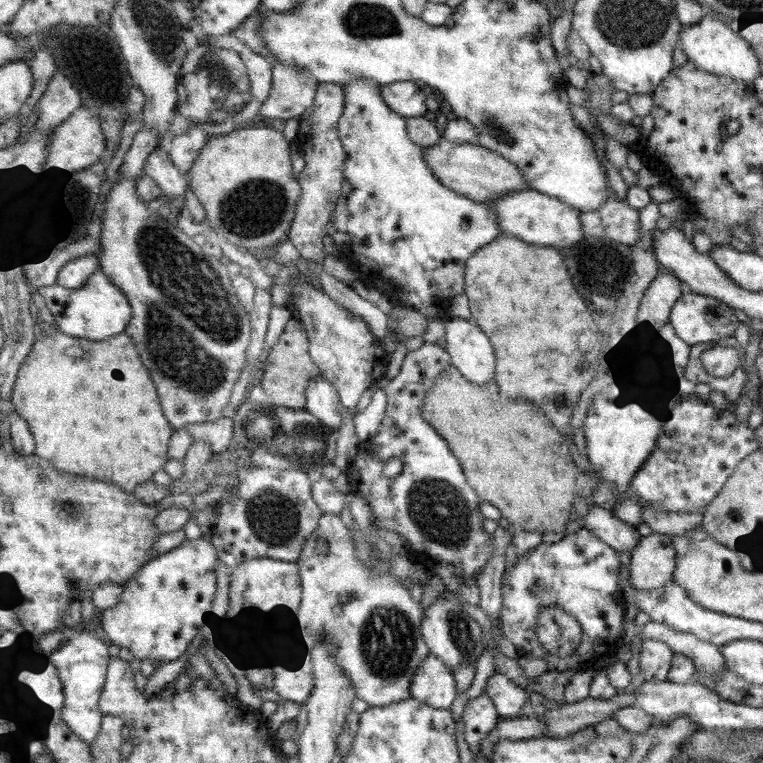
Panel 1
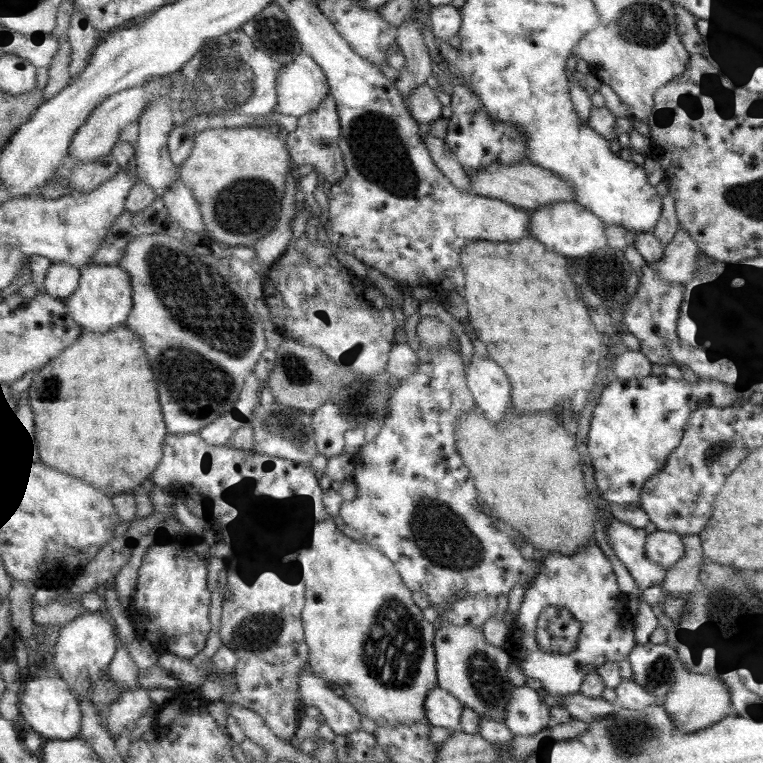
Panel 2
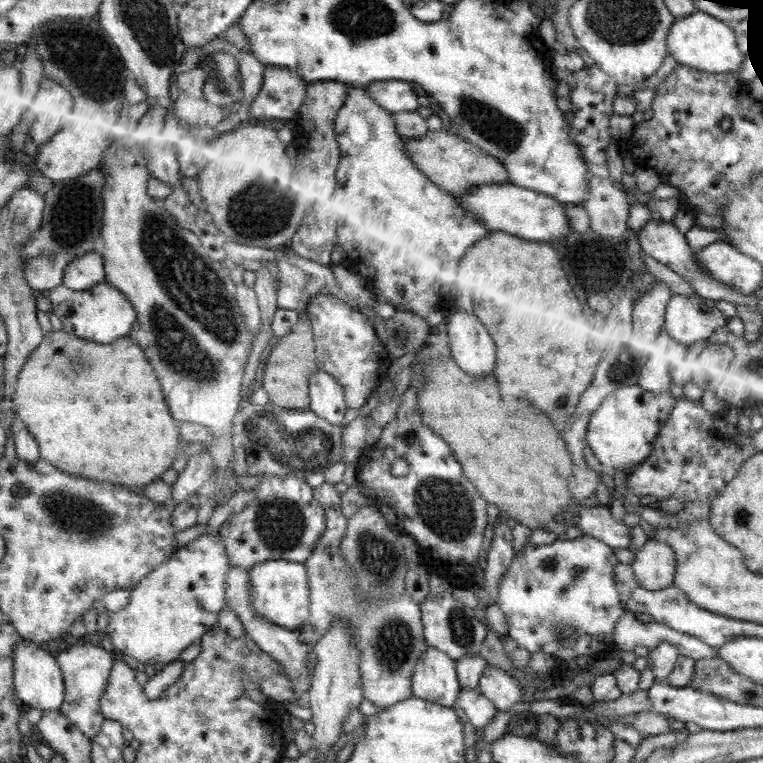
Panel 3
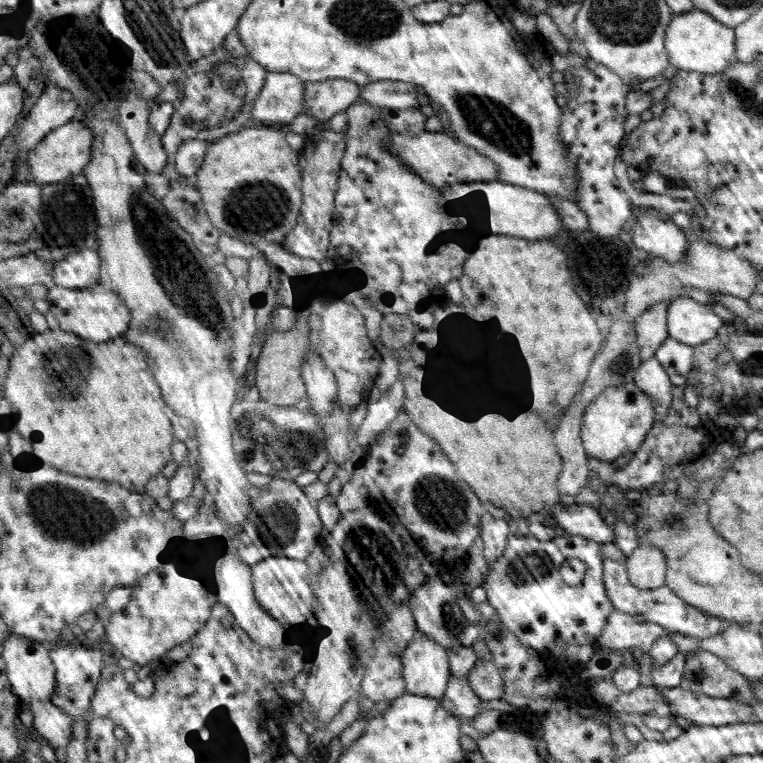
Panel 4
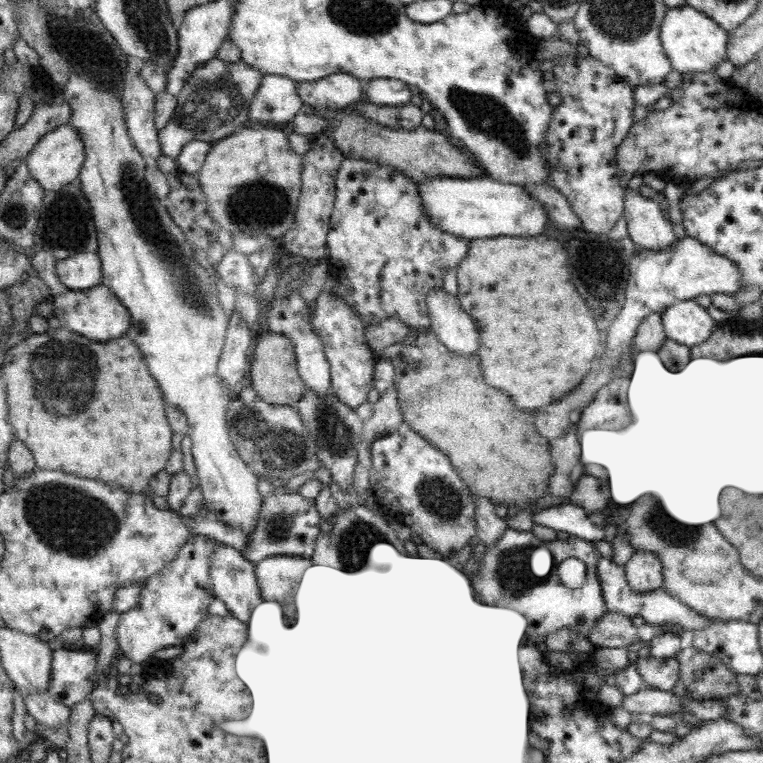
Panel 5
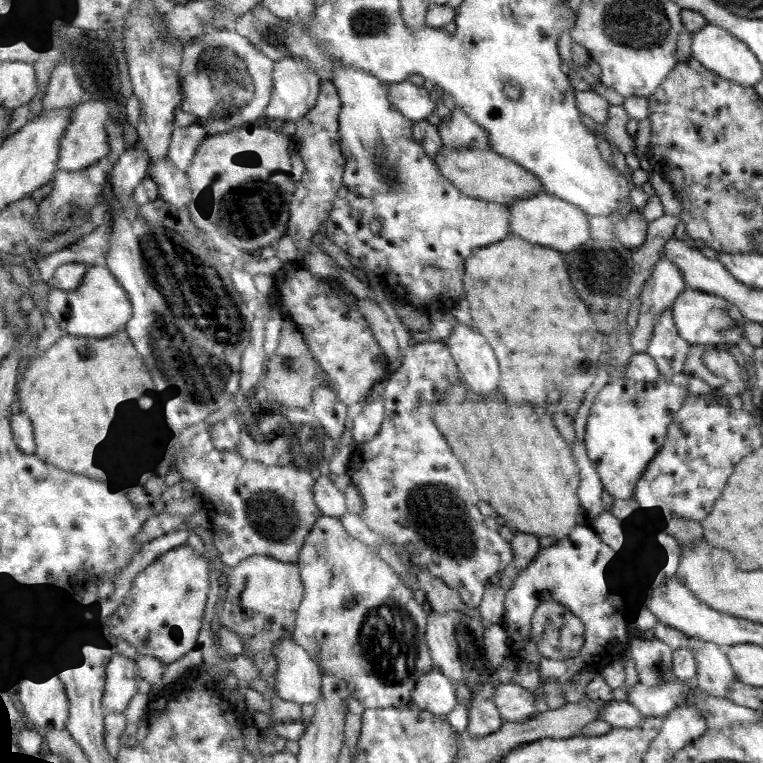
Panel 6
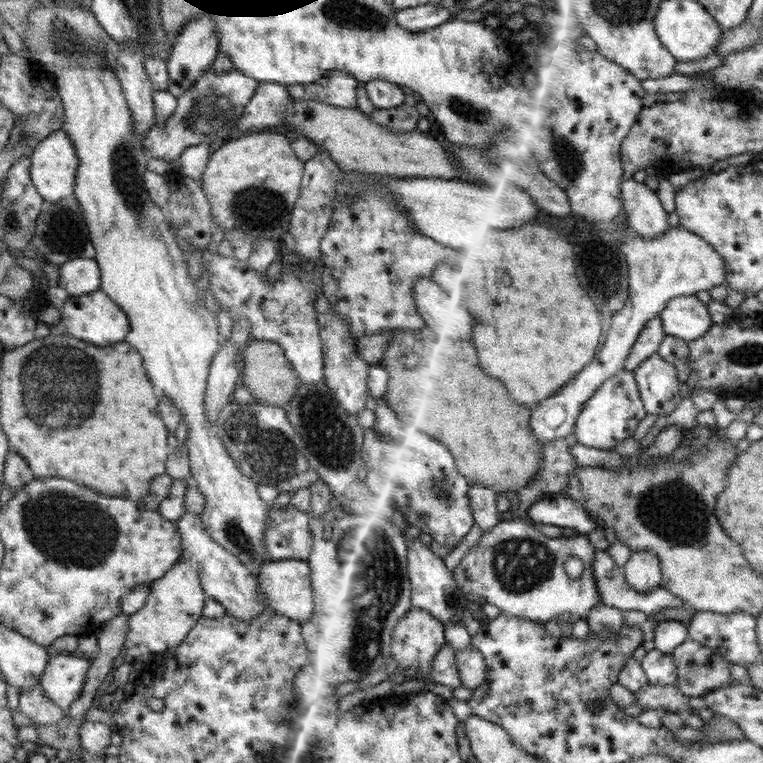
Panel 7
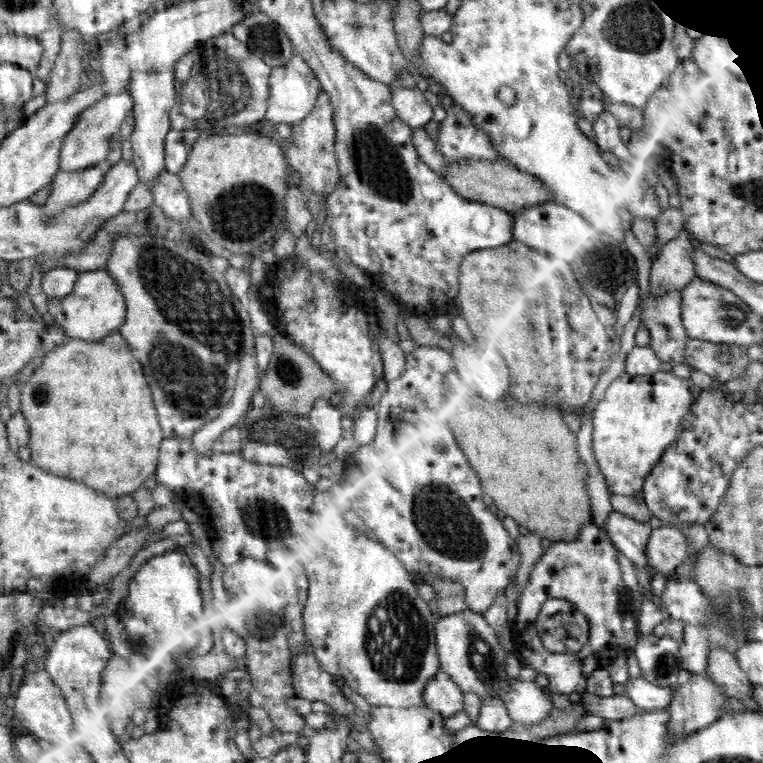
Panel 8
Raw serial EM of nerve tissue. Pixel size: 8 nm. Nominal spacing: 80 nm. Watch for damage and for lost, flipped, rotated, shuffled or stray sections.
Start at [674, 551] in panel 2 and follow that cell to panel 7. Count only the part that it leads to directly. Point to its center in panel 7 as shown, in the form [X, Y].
[643, 570]

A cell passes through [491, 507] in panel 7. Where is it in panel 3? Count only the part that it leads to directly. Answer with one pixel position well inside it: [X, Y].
[501, 555]

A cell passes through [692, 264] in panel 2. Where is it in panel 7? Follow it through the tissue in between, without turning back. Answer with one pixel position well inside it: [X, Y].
[651, 335]

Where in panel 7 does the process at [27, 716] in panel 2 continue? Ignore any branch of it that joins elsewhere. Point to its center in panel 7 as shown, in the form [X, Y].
[24, 662]

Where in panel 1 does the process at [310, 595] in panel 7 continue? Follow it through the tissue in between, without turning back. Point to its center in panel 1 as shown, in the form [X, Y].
[266, 595]

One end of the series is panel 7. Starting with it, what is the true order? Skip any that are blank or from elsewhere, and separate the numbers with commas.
7, 5, 4, 3, 1, 6, 8, 2

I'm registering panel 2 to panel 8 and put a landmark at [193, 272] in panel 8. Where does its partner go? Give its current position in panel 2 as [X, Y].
[198, 267]

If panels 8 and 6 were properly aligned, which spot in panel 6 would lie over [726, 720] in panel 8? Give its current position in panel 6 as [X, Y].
[721, 725]

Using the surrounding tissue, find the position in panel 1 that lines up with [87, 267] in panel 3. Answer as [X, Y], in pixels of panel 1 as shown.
[82, 265]

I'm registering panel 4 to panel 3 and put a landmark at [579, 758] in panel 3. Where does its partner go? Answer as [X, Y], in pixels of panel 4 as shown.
[574, 756]

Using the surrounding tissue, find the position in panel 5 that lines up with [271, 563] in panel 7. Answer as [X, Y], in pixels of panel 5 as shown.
[273, 557]

